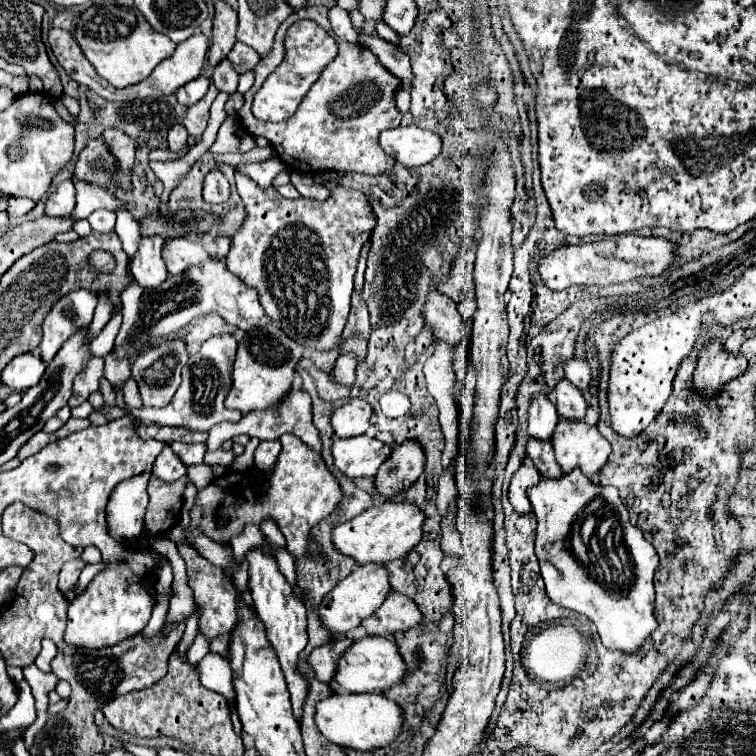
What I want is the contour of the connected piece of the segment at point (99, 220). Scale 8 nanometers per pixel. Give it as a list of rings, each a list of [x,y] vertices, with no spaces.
[[[96,210],[88,216],[88,222],[92,226],[92,230],[96,232],[112,232],[114,230],[114,224],[116,224],[116,214],[114,212],[108,212],[108,210]]]

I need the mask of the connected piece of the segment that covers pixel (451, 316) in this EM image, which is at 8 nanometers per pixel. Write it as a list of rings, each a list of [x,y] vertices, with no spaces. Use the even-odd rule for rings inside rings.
[[[432,290],[424,306],[424,318],[428,324],[432,324],[434,338],[450,346],[458,346],[462,342],[464,320],[456,310],[456,304],[448,296]]]

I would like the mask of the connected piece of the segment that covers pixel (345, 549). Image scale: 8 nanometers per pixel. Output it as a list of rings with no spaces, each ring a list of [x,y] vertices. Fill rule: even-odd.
[[[386,500],[378,506],[370,506],[366,512],[362,512],[354,520],[348,520],[336,526],[332,532],[332,542],[342,554],[352,556],[358,564],[368,564],[368,562],[386,564],[390,560],[406,556],[420,542],[424,520],[426,520],[424,512],[412,502]]]

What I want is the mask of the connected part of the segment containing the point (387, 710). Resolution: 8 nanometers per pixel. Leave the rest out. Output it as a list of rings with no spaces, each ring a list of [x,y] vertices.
[[[334,694],[316,706],[316,726],[334,744],[352,750],[376,750],[390,746],[402,730],[402,708],[388,700],[384,694]]]

